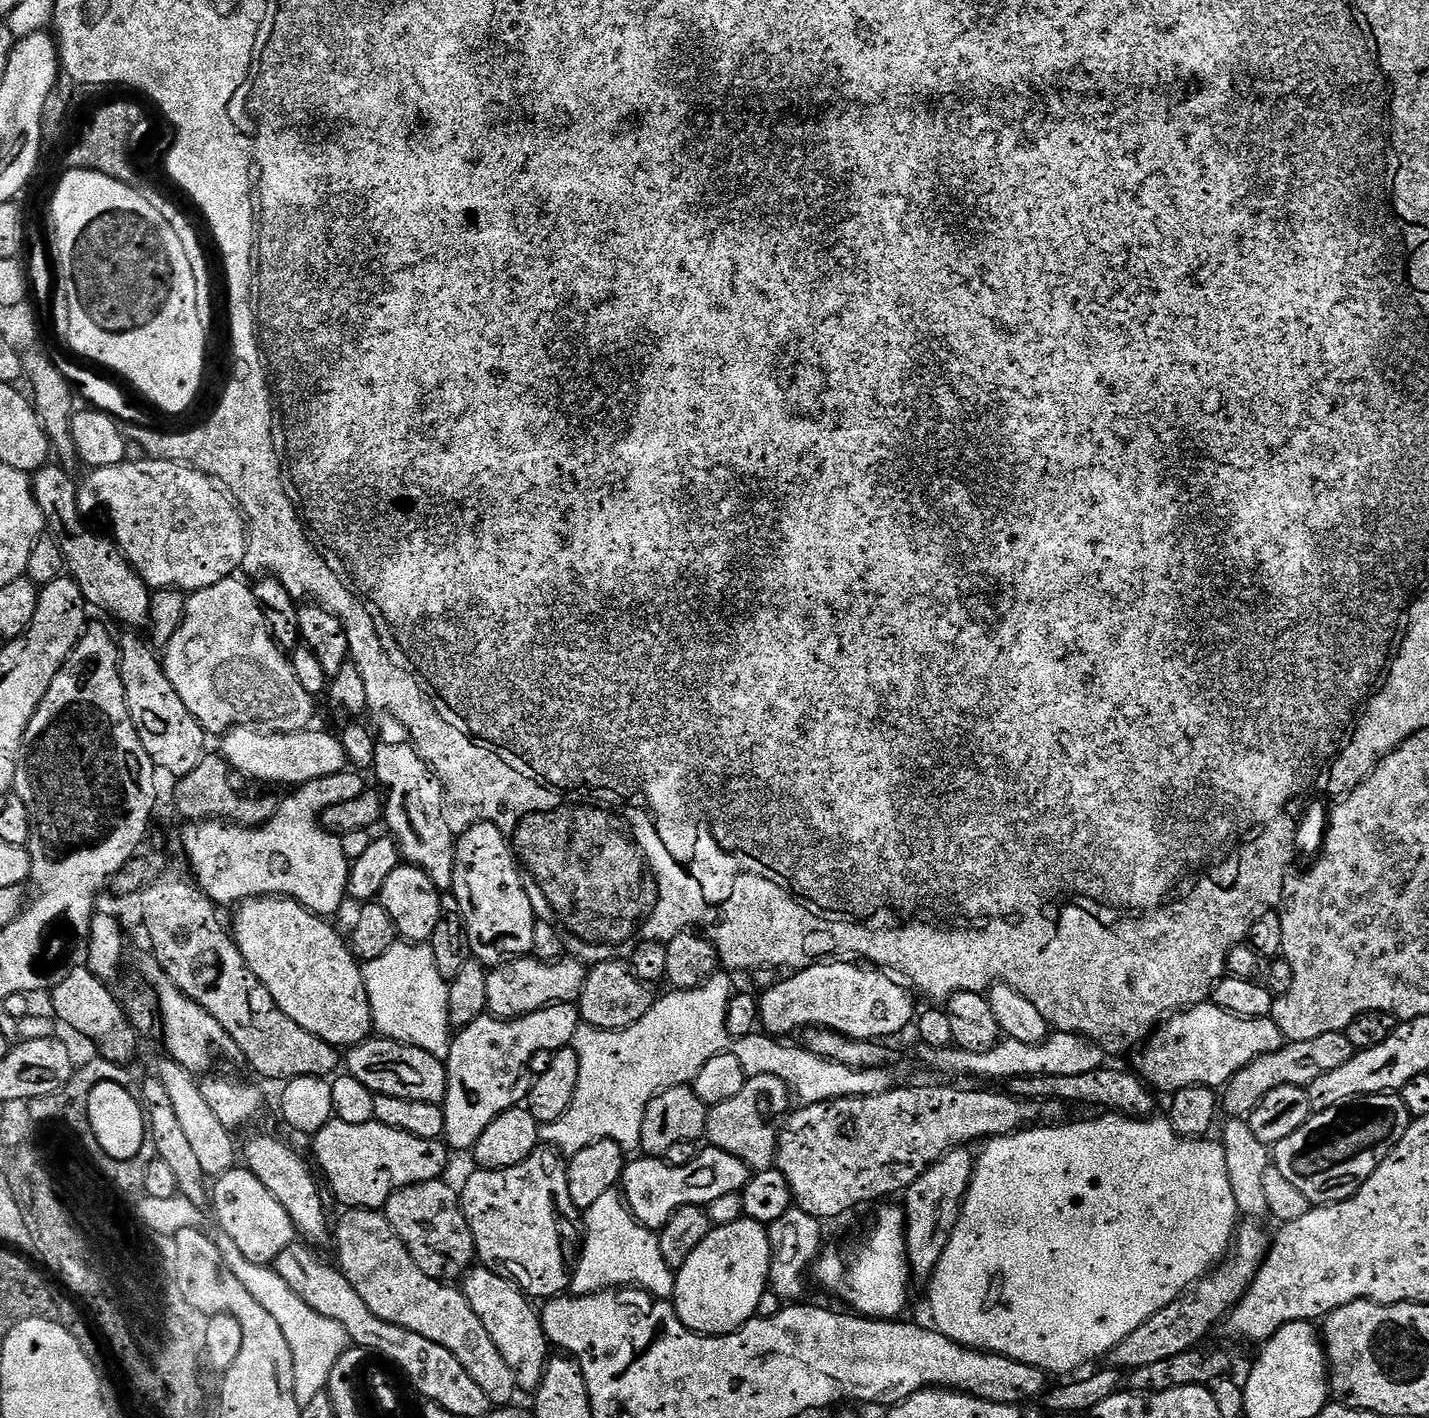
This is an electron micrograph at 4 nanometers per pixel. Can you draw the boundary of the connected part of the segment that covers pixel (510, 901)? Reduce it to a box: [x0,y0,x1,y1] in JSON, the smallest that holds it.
[450,822,538,966]

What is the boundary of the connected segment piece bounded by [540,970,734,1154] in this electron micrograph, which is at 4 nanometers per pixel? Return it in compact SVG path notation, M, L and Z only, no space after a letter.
M720 970L701 988L669 991L669 996L664 996L661 1000L659 997L641 1020L628 1028L621 1028L618 1032L607 1032L581 1023L578 1033L580 1077L577 1092L569 1110L558 1121L540 1124L541 1141L564 1154L586 1150L586 1146L603 1140L618 1142L626 1150L639 1149L642 1118L646 1114L648 1103L660 1092L691 1085L698 1070L702 1070L702 1066L706 1066L710 1058L729 1051L730 1037L726 1026L726 1014L728 1003L734 995L731 978L733 979L727 971Z

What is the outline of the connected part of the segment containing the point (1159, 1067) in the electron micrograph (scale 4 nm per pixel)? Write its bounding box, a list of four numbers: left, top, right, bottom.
[1138,1002,1276,1094]

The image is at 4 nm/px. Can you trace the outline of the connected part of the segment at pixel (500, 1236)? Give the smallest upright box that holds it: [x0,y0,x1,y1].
[460,1150,582,1298]

